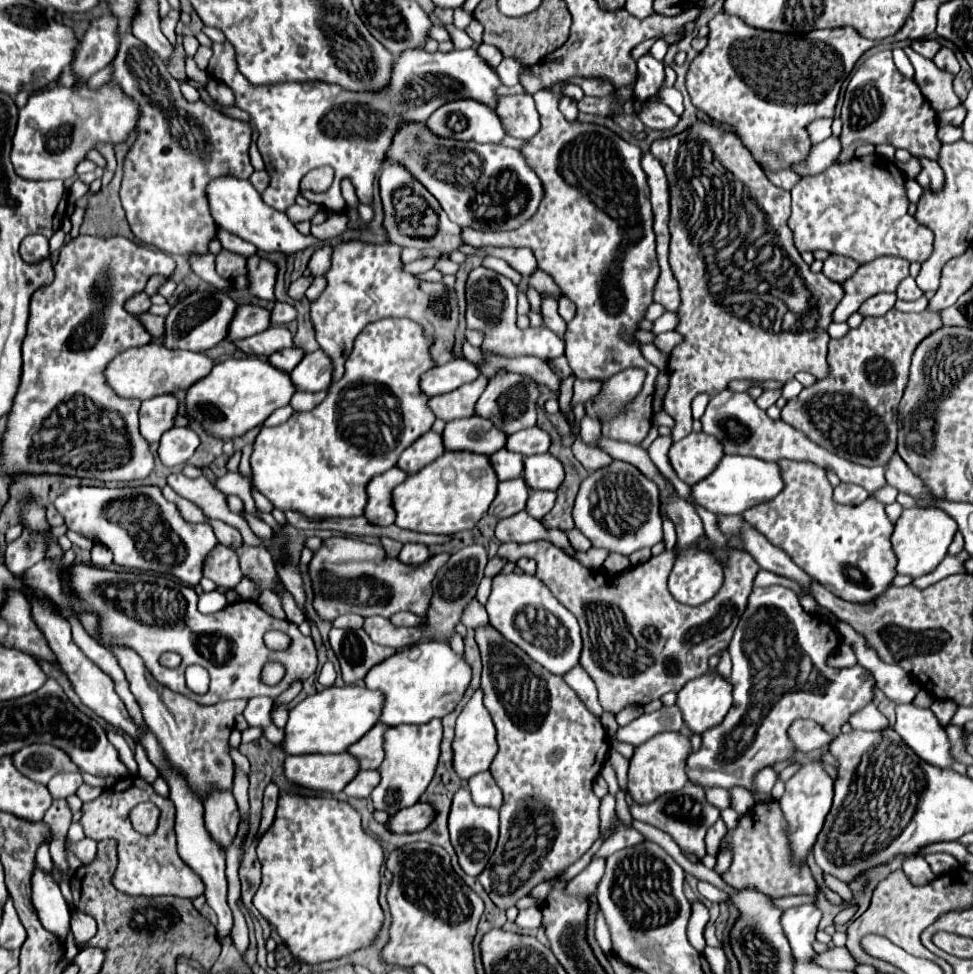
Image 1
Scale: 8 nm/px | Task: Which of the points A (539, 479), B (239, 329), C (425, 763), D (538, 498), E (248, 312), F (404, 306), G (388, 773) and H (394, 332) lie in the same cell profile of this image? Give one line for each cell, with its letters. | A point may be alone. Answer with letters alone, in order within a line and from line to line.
A
B E
C G
D
F
H

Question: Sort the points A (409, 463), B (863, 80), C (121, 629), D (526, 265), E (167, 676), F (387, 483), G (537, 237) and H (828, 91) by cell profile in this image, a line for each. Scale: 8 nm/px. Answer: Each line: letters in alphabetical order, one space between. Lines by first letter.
A
B
C E
D
F
G
H

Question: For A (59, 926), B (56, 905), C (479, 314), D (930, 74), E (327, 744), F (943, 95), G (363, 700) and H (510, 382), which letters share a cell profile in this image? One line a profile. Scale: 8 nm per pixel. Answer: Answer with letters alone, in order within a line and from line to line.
A B
C
D F
E G
H

